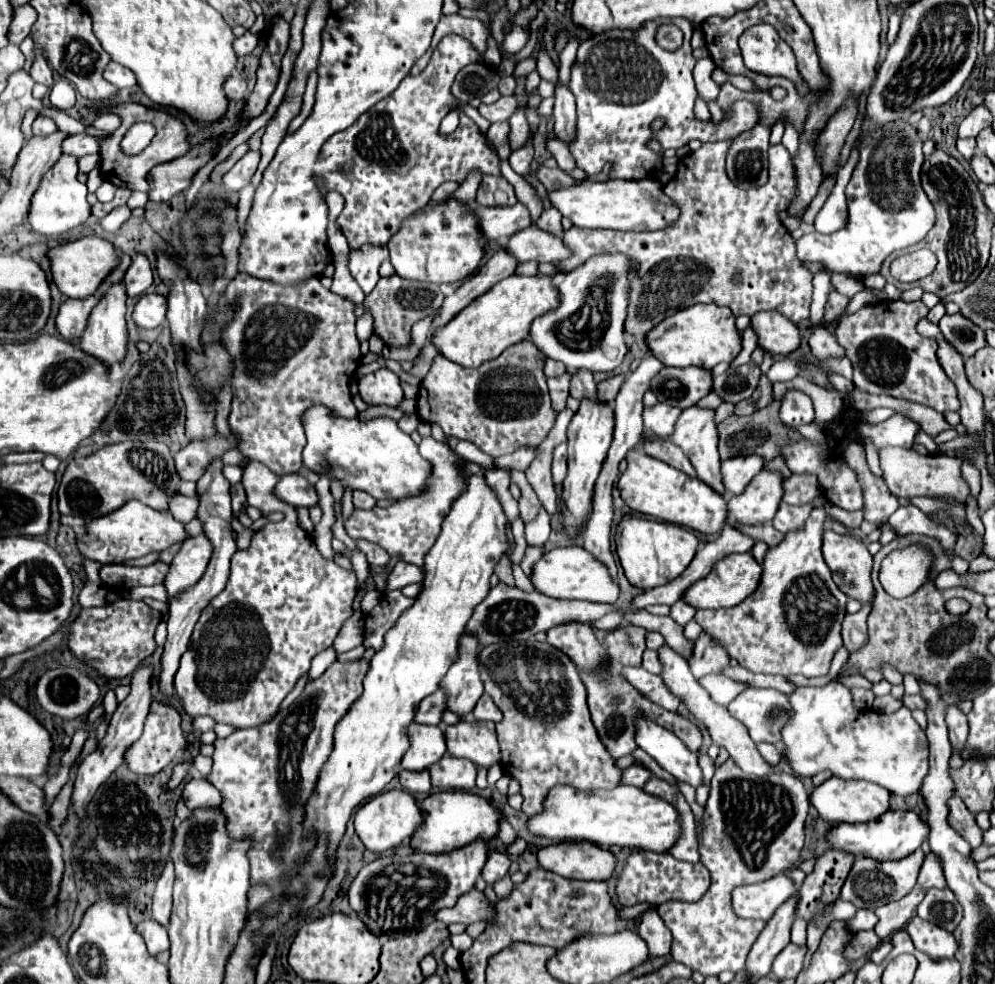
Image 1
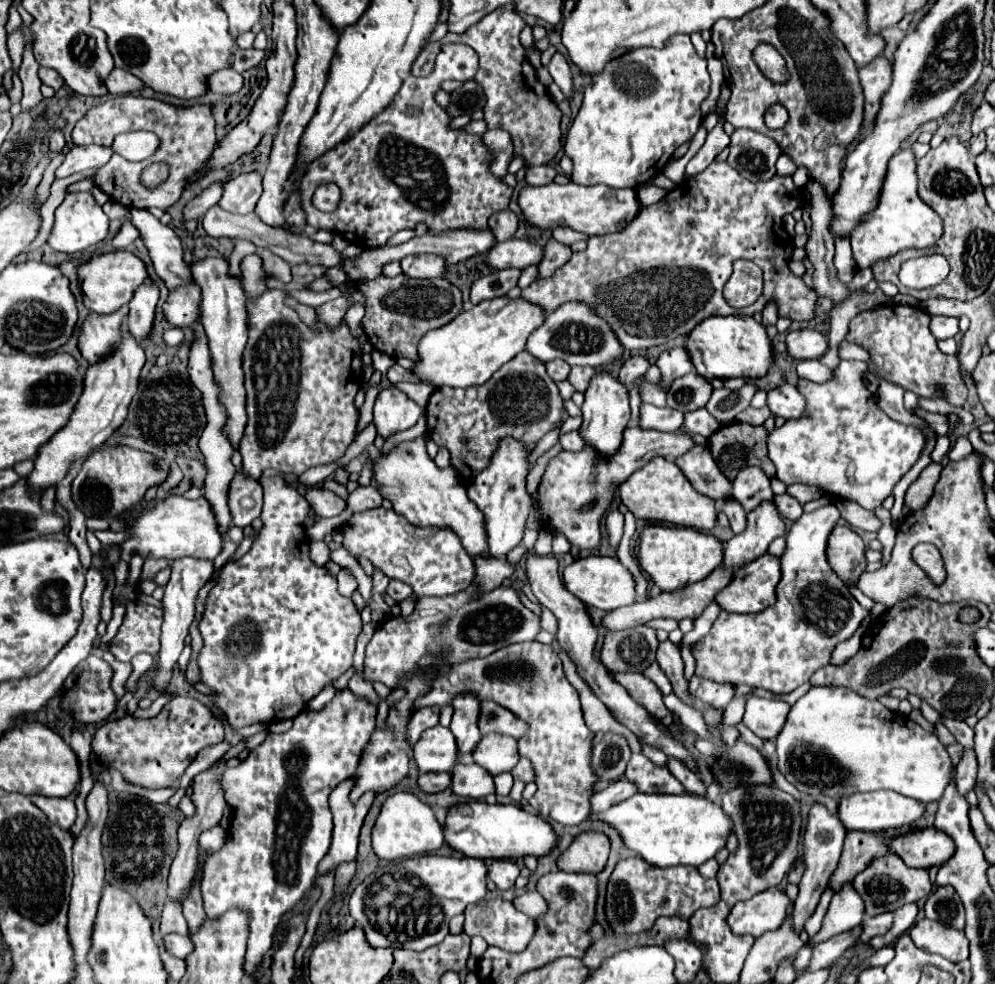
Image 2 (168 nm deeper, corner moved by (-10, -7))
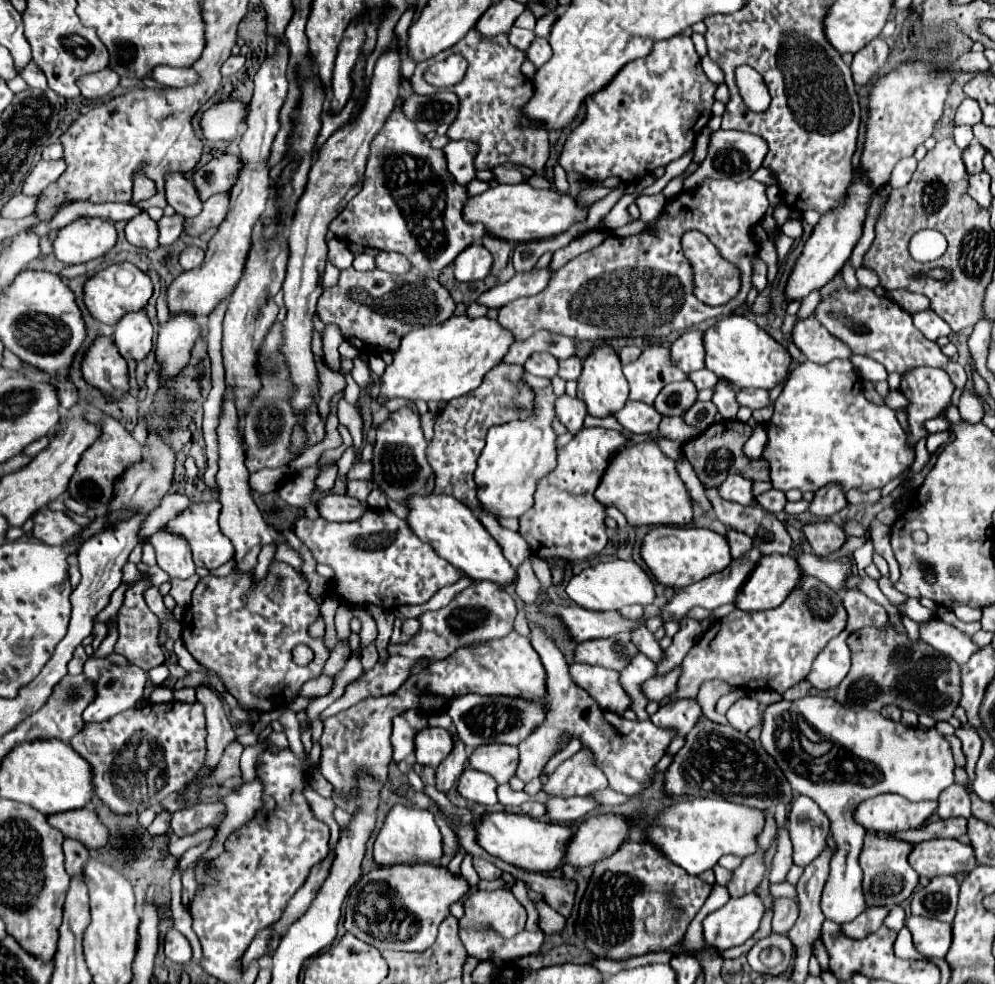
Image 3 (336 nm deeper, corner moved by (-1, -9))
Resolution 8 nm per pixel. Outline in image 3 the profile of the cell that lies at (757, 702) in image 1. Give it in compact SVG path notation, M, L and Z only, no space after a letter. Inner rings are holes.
M744 696L730 706L730 710L726 712L726 718L728 718L730 726L734 726L738 732L746 734L750 728L754 728L762 722L762 706L758 700Z

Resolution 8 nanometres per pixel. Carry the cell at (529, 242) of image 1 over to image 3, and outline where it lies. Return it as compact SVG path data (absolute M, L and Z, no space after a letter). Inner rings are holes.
M472 244L454 260L454 276L460 282L482 280L492 270L492 264L494 258L490 258L490 252L482 244Z

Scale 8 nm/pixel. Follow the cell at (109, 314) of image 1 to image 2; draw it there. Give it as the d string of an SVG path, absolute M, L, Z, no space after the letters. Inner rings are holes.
M131 334L123 336L123 344L115 348L113 356L107 356L95 366L89 366L83 382L83 396L77 400L69 422L39 448L35 458L35 468L27 476L27 490L31 494L43 492L53 484L59 484L75 462L83 462L95 448L105 444L117 428L127 418L127 408L133 396L139 390L139 372L145 364L145 352L137 340L131 340Z

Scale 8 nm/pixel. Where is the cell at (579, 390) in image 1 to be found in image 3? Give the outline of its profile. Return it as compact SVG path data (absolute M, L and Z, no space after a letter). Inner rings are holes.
M568 358L568 360L562 360L560 362L560 370L558 370L558 376L562 380L578 380L582 374L582 360L580 358Z

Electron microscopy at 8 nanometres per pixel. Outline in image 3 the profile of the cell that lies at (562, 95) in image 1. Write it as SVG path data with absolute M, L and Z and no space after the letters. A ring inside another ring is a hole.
M536 38L528 50L528 58L532 60L532 64L536 68L542 66L546 60L550 60L550 54L552 54L552 50L550 50L550 44L546 38Z

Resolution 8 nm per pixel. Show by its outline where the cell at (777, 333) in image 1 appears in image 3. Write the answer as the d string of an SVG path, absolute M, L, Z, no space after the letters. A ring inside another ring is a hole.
M806 318L794 326L792 342L810 362L816 364L828 364L834 358L850 358L852 354L846 344L826 332L826 328L812 318Z

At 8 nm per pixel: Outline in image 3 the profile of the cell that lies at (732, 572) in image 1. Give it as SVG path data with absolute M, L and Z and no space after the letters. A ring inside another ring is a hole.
M762 556L750 572L742 594L738 594L738 602L734 604L744 612L776 608L798 586L798 582L800 566L792 556Z

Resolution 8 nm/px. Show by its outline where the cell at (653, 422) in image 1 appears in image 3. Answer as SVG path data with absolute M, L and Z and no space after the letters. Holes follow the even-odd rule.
M628 400L626 406L618 410L614 416L622 424L622 428L632 434L656 432L662 420L662 414L658 414L654 406L648 406L644 402L634 402L634 400Z

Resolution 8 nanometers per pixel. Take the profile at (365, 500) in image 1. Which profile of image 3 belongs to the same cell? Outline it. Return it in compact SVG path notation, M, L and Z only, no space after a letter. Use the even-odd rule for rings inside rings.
M350 480L346 484L346 496L350 496L350 498L358 498L358 500L364 502L370 492L372 492L372 482L366 482L366 480Z

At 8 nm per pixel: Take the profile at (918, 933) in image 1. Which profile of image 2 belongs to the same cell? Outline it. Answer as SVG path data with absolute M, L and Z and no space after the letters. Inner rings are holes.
M921 918L911 926L909 934L919 948L931 954L939 954L951 962L969 958L969 942L963 930L955 930L935 920Z

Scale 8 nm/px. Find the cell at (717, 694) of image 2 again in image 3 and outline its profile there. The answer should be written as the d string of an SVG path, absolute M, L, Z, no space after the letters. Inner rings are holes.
M678 698L674 702L660 706L660 710L654 716L650 716L650 720L656 726L674 726L680 736L690 732L700 720L700 716L702 716L702 706L698 704L696 698Z

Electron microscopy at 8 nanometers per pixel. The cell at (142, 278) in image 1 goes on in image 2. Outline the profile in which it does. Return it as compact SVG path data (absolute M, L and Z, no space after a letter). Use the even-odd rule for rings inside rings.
M147 280L147 284L141 284L129 302L129 314L127 314L127 328L135 340L145 340L153 332L153 320L159 300L159 288Z

